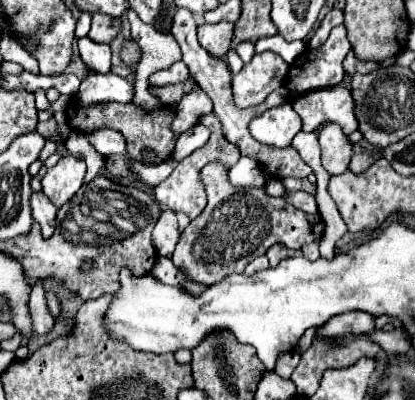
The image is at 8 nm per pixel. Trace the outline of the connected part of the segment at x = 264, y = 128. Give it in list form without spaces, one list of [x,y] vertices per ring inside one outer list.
[[[285,103],[253,119],[249,129],[251,135],[265,145],[287,147],[291,145],[291,139],[301,131],[301,117],[293,111],[289,103]]]

